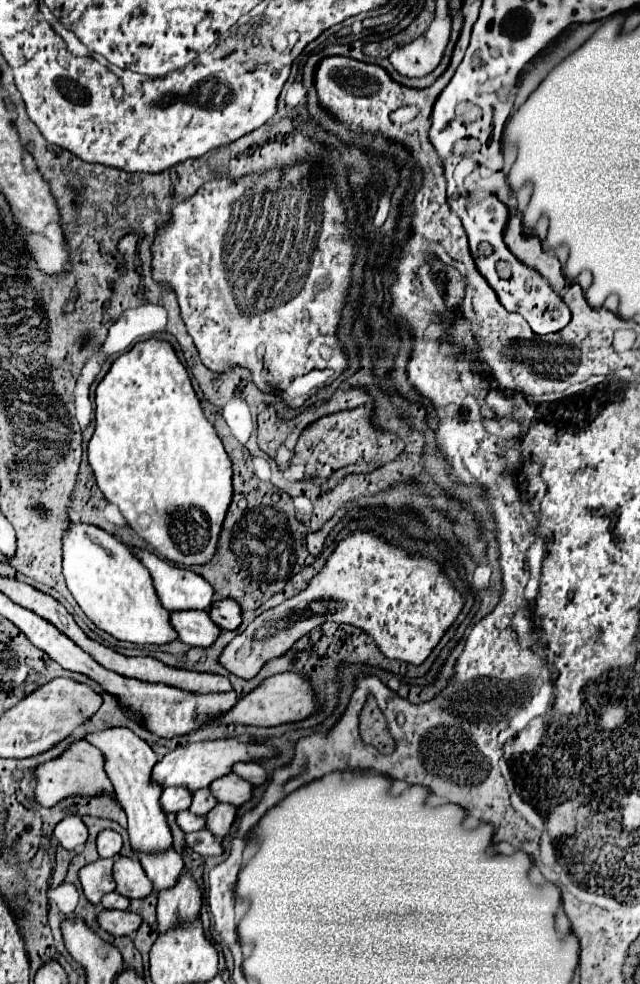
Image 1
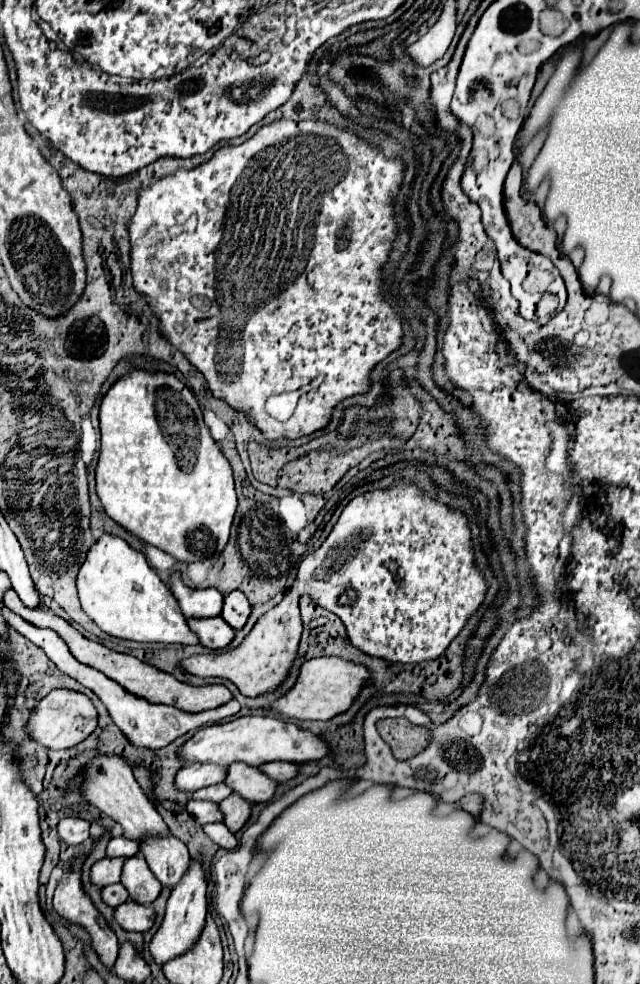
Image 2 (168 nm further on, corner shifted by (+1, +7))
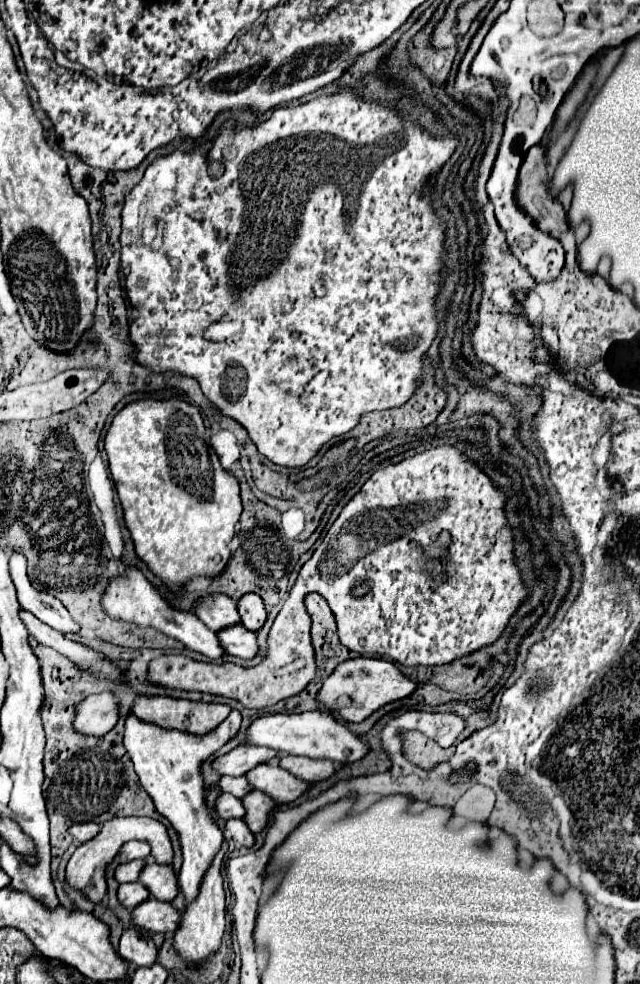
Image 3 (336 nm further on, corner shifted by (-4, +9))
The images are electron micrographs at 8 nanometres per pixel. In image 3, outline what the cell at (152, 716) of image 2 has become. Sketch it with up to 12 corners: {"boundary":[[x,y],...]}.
{"boundary":[[125,718],[123,746],[183,850],[185,908],[223,846],[199,764],[241,726],[207,734]]}

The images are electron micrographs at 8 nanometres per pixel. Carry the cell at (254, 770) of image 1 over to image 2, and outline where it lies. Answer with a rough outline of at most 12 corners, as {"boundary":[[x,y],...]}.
{"boundary":[[268,762],[260,770],[276,782],[286,782],[298,774],[294,762]]}

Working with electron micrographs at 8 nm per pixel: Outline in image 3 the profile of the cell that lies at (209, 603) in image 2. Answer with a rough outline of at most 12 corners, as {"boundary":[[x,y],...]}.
{"boundary":[[225,594],[195,600],[193,614],[213,632],[239,622]]}

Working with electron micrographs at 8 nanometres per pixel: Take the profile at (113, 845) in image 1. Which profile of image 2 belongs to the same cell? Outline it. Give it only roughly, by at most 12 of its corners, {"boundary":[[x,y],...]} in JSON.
{"boundary":[[114,836],[108,842],[110,858],[132,858],[138,854],[138,844]]}

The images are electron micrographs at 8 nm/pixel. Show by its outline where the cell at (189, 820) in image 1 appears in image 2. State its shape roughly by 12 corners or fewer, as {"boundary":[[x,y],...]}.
{"boundary":[[190,800],[188,812],[198,824],[222,822],[216,802]]}

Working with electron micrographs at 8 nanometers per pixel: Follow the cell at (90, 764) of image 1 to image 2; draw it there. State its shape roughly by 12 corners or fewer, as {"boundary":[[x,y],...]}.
{"boundary":[[120,756],[84,768],[84,798],[138,842],[168,834]]}

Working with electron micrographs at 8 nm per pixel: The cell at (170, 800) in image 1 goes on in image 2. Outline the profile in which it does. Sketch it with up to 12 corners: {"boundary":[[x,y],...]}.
{"boundary":[[196,762],[176,774],[176,786],[192,794],[224,782],[228,768]]}

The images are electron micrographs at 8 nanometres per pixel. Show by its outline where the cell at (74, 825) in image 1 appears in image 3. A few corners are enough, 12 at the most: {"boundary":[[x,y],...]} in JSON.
{"boundary":[[95,822],[73,824],[69,834],[77,842],[87,842],[101,828]]}

